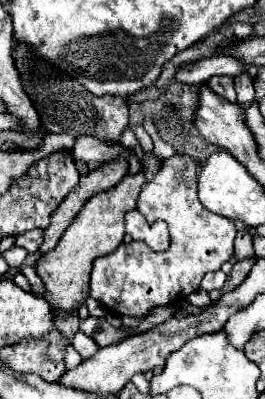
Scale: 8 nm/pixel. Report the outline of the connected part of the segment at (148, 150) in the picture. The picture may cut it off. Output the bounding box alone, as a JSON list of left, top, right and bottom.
[133,126,153,154]

